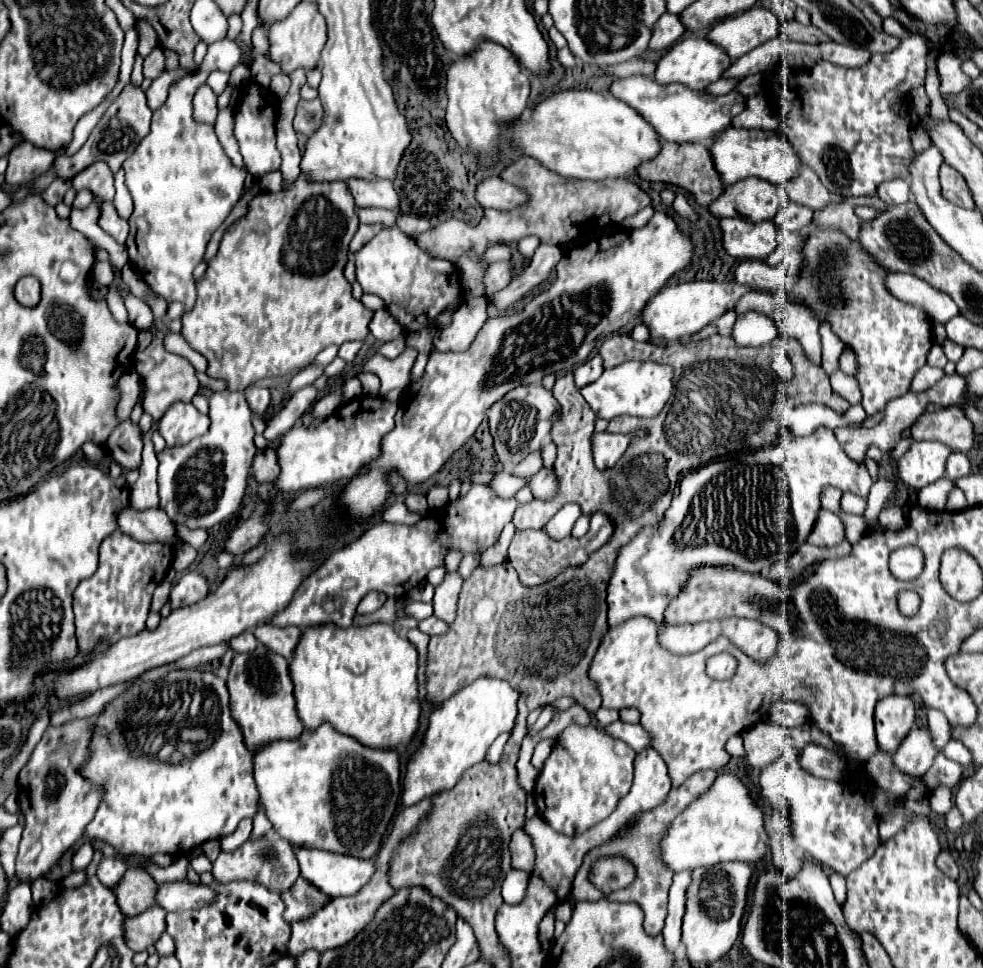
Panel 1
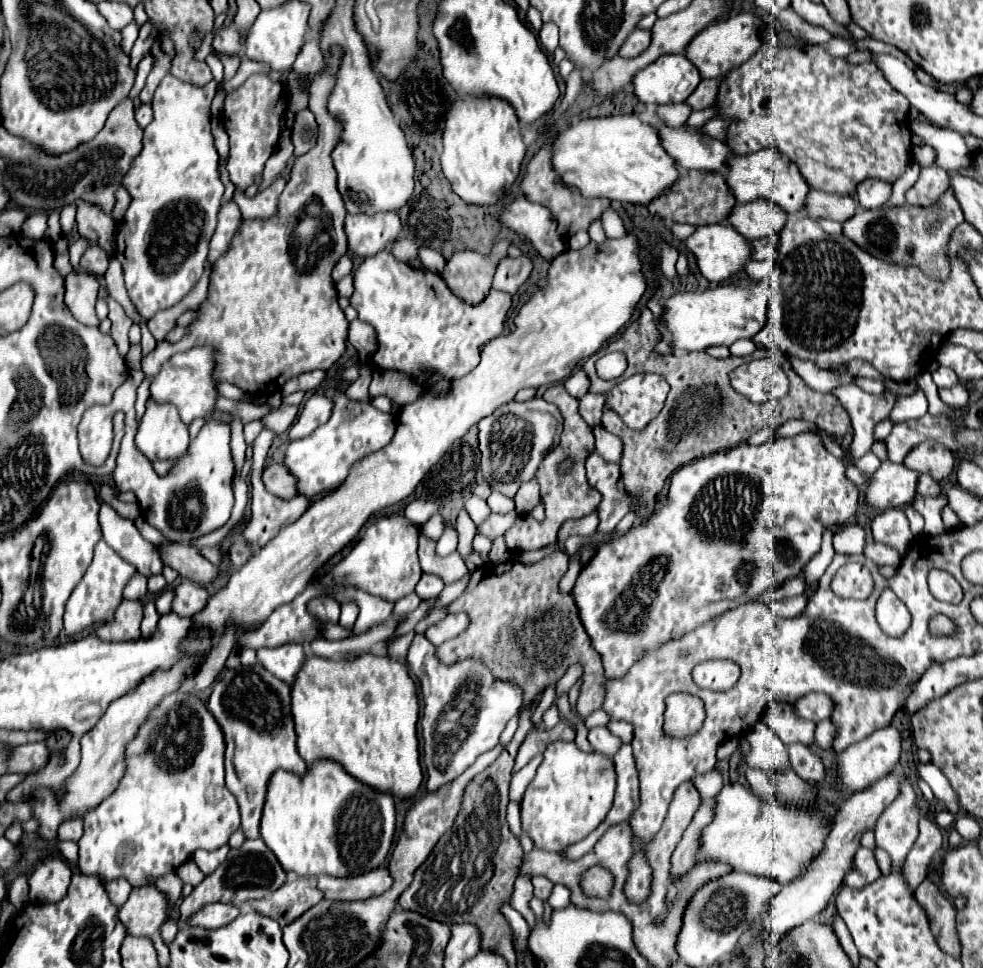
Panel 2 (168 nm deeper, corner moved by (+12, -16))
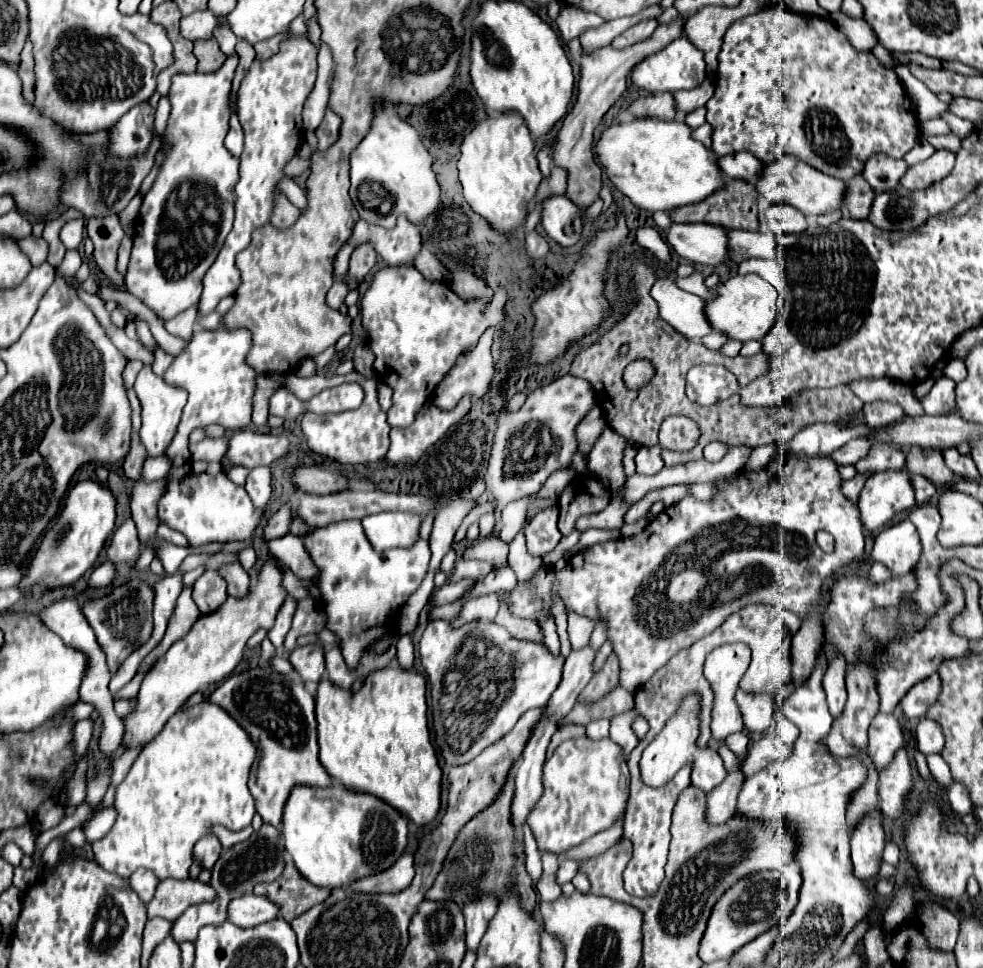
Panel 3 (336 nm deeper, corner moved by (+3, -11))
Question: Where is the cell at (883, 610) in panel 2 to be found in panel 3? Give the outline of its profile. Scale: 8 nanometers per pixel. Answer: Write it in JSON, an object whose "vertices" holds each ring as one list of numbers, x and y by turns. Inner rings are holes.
{"vertices":[[872,563,870,567,870,579,874,581,890,581,892,579,892,571,888,571,888,567,884,567,884,563]]}

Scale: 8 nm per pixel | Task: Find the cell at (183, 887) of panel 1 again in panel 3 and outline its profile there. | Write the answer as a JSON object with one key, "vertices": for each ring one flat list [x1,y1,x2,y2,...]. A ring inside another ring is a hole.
{"vertices":[[254,893,236,897,228,903,228,921,238,927,254,927,276,917,278,907,266,897,258,897]]}

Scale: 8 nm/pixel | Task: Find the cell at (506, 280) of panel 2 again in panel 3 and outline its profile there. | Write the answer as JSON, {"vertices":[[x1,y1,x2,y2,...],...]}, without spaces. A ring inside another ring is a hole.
{"vertices":[[538,231,526,235,526,255,532,259,542,259,548,253,548,241]]}

